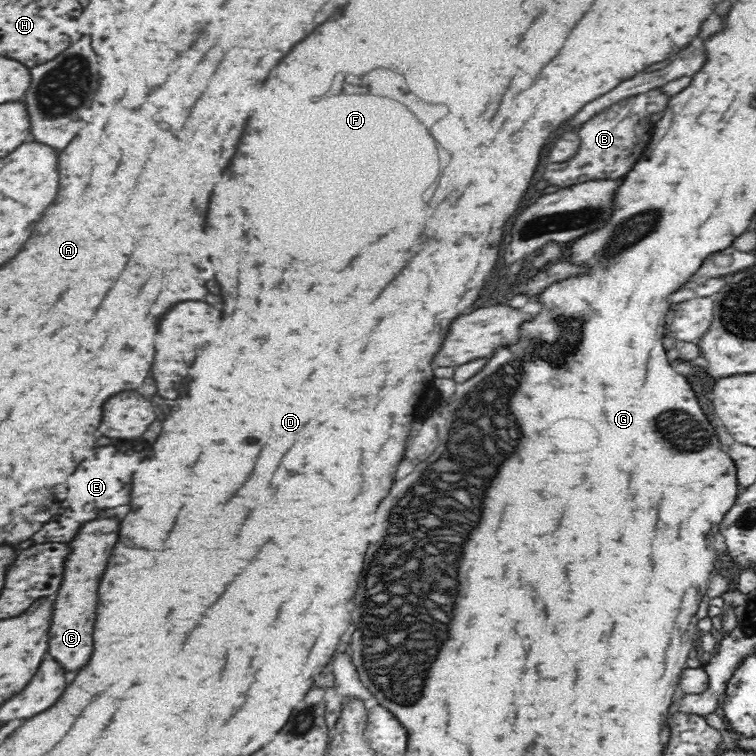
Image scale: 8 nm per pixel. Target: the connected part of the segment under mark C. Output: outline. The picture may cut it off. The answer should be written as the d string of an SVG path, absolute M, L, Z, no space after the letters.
M100 518L84 524L80 528L80 536L76 536L70 545L70 554L66 556L66 568L64 568L64 580L58 590L58 598L54 602L54 616L50 626L50 656L66 670L66 672L78 672L84 668L92 656L92 630L94 630L94 616L98 606L98 586L102 580L102 574L106 570L108 558L112 554L114 544L118 542L118 536L102 536L108 532L118 532L118 520L116 518Z

